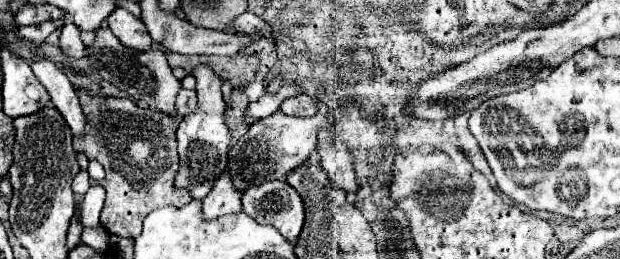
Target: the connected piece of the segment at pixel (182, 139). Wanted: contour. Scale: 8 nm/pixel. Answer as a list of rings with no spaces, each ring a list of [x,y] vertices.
[[[199,64],[191,72],[197,78],[197,98],[199,98],[199,108],[185,116],[177,128],[177,142],[179,142],[179,158],[181,158],[181,168],[177,174],[177,188],[189,188],[193,192],[193,198],[205,198],[217,176],[225,172],[227,168],[227,150],[231,142],[231,132],[227,130],[223,122],[223,112],[225,112],[225,102],[221,98],[221,78],[205,64]]]

